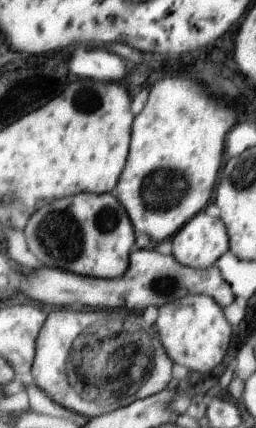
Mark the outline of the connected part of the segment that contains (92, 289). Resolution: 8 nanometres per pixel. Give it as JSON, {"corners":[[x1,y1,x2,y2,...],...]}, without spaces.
{"corners":[[138,249,133,251,132,265,121,279,83,277,61,269,41,267,37,273,27,275,23,293,33,299,63,307,101,307,101,309,132,310,144,313,147,307,159,308,185,296,207,295,220,307,231,306,235,297,229,285,223,281,219,269,213,265,206,269,184,267,171,255,160,255,155,251]]}

